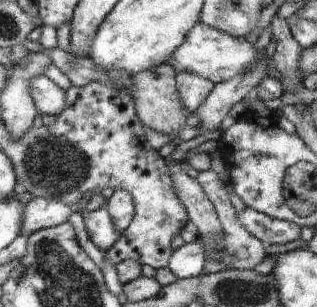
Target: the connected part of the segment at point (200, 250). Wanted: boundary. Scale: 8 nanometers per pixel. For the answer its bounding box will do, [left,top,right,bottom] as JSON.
[167,240,206,280]

